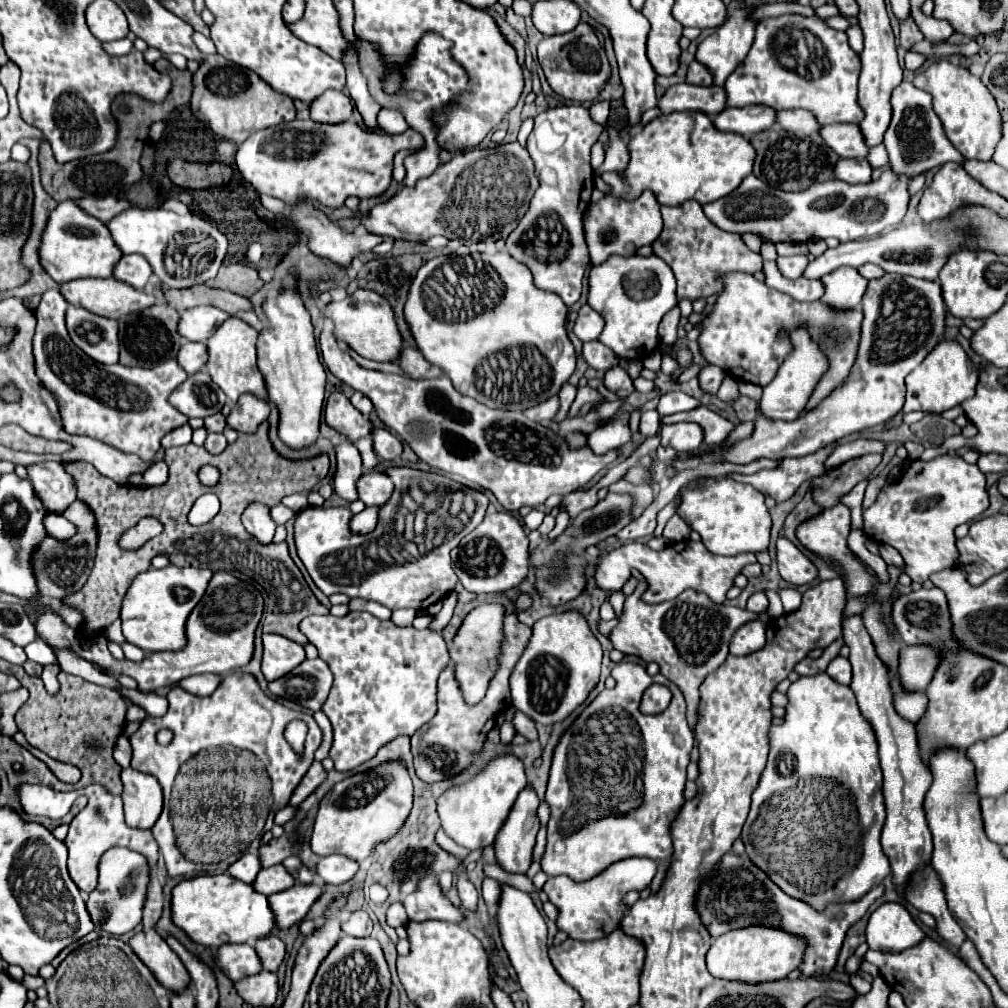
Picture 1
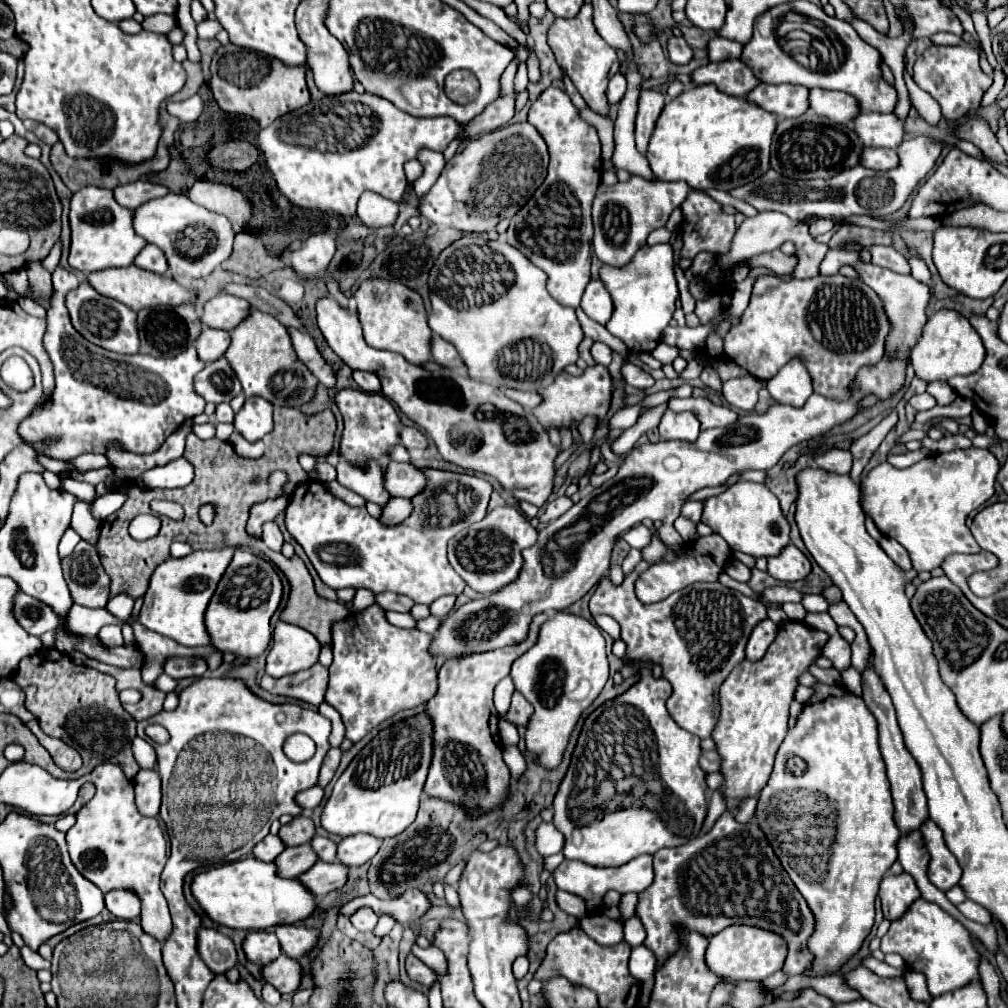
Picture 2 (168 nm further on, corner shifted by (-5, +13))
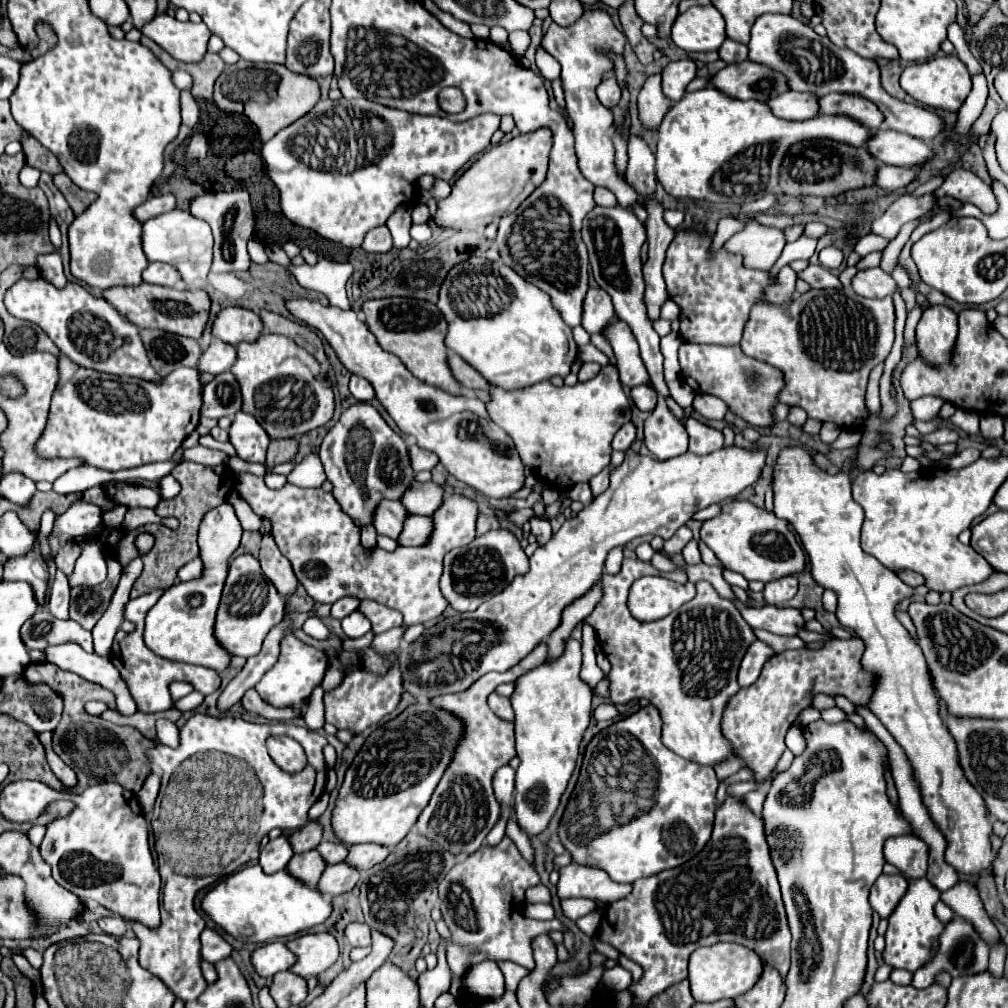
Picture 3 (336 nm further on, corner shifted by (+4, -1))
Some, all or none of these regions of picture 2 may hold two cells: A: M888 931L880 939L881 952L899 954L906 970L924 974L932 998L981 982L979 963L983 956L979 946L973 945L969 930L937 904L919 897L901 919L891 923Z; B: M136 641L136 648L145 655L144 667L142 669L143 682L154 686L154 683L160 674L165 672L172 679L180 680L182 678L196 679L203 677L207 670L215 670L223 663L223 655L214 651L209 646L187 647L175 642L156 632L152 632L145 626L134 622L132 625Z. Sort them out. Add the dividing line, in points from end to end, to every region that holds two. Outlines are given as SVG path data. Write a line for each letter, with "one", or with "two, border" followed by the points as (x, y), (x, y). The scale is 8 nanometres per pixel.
A: one
B: two, border (208, 668), (201, 655), (169, 655), (161, 664), (164, 671)

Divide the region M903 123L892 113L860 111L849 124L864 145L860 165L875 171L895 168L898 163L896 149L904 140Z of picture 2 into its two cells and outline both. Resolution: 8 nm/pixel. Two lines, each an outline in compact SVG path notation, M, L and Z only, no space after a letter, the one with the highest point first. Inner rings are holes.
M860 111L849 125L864 147L897 149L904 140L903 123L892 113Z
M863 147L860 154L860 165L875 171L895 168L898 163L896 149L881 147Z

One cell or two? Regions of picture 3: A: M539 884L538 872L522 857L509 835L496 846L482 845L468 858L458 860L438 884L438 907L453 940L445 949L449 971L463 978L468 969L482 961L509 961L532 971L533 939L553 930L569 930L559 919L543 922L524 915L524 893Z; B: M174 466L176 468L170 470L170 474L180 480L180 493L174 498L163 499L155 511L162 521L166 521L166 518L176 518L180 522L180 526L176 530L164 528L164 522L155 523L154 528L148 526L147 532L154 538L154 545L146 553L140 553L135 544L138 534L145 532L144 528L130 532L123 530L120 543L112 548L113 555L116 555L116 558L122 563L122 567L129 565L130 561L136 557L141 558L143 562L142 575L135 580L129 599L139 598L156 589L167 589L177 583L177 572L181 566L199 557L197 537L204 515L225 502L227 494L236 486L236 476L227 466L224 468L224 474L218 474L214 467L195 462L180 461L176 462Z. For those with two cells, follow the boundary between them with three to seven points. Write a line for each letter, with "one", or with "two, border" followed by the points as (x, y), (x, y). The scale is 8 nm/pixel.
A: one
B: one

